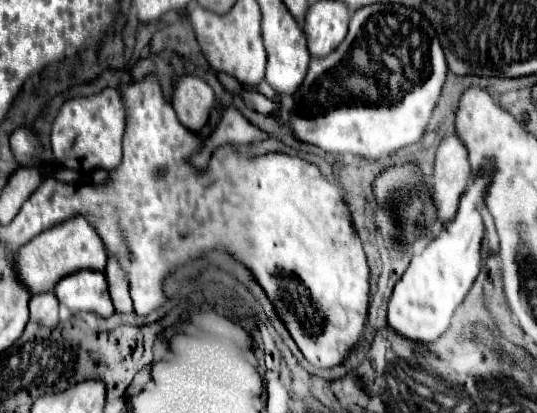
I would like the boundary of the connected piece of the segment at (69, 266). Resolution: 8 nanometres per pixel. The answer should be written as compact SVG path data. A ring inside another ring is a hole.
M74 216L40 232L18 252L18 274L32 294L54 292L58 280L68 274L74 274L78 270L104 270L106 258L108 254L98 232L88 224L86 218Z

